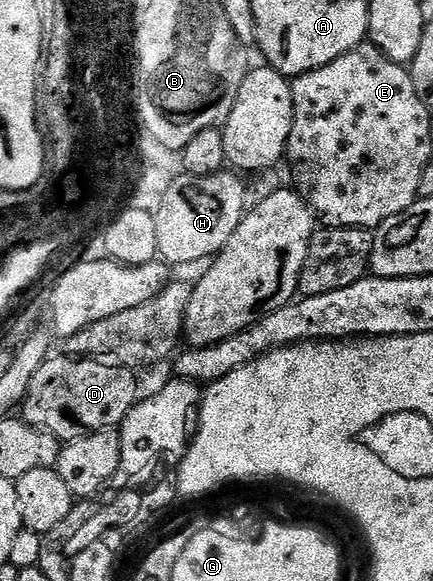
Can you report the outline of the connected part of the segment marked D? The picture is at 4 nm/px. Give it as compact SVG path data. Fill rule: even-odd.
M60 355L46 360L35 378L31 378L25 402L19 409L20 419L62 442L78 440L90 432L120 429L138 401L134 369L101 358Z

